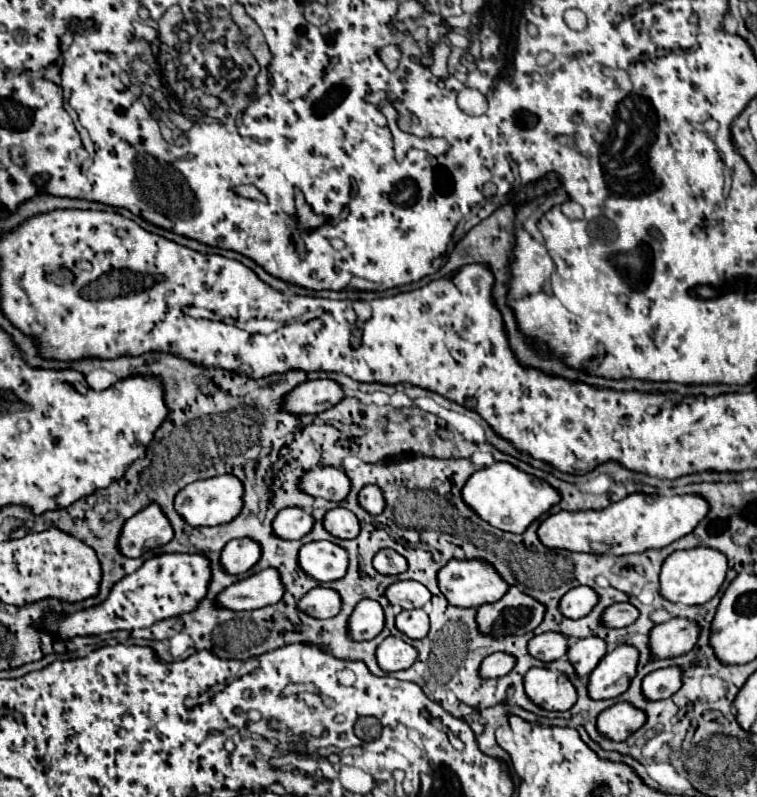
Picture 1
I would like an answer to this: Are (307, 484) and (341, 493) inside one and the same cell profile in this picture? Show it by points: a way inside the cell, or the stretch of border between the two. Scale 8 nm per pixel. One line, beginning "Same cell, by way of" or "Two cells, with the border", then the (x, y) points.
Same cell, by way of (325, 477), (341, 492)

